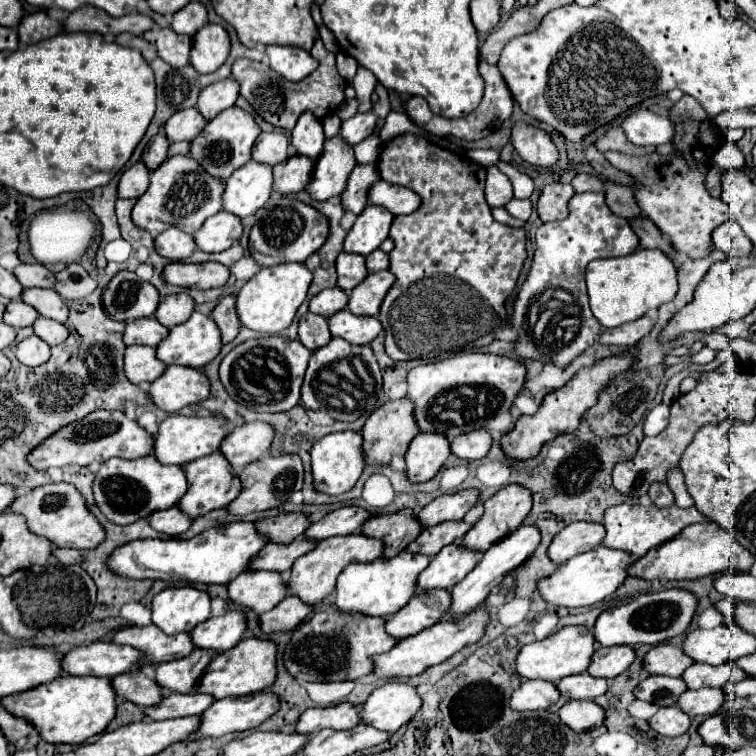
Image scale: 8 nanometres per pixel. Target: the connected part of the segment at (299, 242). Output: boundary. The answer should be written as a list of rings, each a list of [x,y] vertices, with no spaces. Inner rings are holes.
[[[274,193],[264,209],[256,213],[256,223],[250,231],[250,253],[260,267],[272,267],[288,261],[306,261],[328,239],[328,219],[312,205],[302,203],[292,195]]]

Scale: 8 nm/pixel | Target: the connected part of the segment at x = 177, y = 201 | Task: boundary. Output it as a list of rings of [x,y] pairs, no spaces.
[[[174,155],[152,171],[148,191],[136,201],[132,209],[132,221],[140,229],[152,233],[152,237],[160,235],[172,225],[180,227],[186,233],[196,233],[208,217],[222,211],[222,195],[224,183],[220,183],[218,177],[204,173],[192,155]]]

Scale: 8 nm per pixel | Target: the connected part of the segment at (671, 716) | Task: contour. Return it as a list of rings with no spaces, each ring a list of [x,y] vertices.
[[[678,705],[674,707],[660,707],[660,711],[650,719],[650,727],[664,737],[678,737],[684,735],[692,725],[692,717],[684,715]]]

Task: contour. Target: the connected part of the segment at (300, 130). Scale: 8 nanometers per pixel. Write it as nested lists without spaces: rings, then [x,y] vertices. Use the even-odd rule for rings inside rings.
[[[302,113],[296,127],[292,129],[292,139],[290,143],[294,145],[298,155],[306,155],[310,159],[318,159],[324,147],[324,129],[322,129],[322,121],[316,119],[312,113]]]

